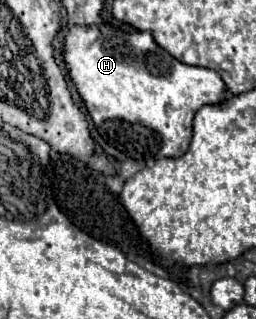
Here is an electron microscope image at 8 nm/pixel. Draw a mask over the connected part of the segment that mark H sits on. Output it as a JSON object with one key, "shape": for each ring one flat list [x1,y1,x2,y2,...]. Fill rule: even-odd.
{"shape":[[108,23,68,27,62,61,66,63,68,75,80,99,84,101,100,137,114,149,138,161,184,155,190,145,192,121,196,111,204,105,220,103,226,95,226,85,216,71,180,63,168,51,164,51,150,33,126,33]]}

